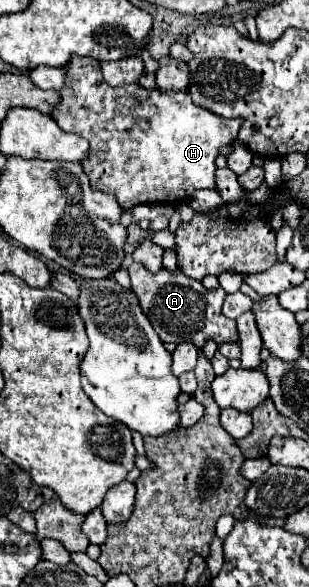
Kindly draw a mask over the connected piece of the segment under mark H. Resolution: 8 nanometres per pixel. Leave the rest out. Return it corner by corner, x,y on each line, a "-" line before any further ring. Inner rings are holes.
72,57
66,65
66,85
60,89
62,103
54,109
52,117
60,129
82,135
90,143
90,157
82,163
84,173
90,177
90,187
96,191
112,193
122,209
132,209
138,203
180,203
198,189
214,189
216,157
220,149
238,139
242,119
226,119
208,109
194,105
190,93
162,93
160,89
148,91
140,85
110,87
106,85
100,63
92,57

